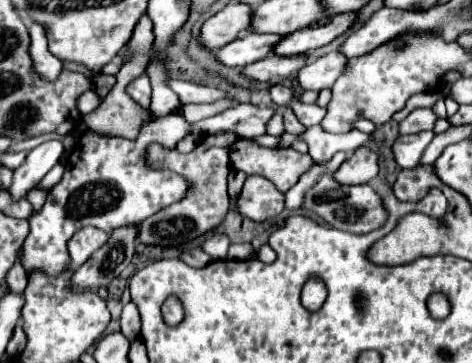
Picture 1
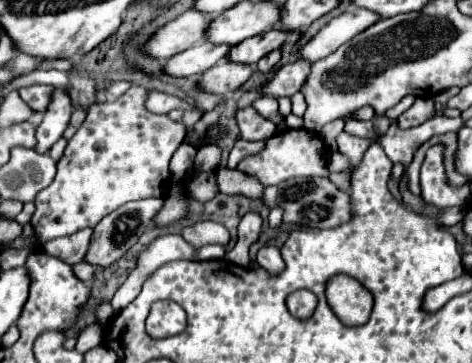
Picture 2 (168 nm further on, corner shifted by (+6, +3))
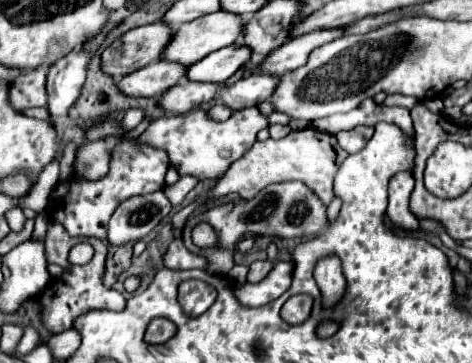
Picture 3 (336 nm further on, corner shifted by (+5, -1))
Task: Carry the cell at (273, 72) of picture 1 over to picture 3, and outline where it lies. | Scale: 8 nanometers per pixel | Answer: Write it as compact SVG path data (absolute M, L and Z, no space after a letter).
M183 78L179 80L179 84L175 84L175 88L169 88L159 98L159 104L173 114L185 114L191 112L193 108L199 108L203 102L211 102L217 90L219 84L193 82L189 78Z

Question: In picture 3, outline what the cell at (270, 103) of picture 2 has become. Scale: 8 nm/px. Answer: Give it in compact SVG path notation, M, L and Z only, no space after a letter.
M257 106L237 110L227 122L217 122L209 118L209 114L203 108L195 108L187 114L163 116L151 122L149 128L141 134L141 140L165 148L171 164L179 170L181 176L193 174L199 180L203 180L223 176L231 162L241 158L251 148L251 140L255 140L257 132L263 128L269 128L269 120L265 114L261 114Z

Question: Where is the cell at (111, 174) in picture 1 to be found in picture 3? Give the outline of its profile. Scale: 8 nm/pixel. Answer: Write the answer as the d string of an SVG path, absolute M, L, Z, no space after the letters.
M103 118L97 124L89 126L85 130L83 144L103 140L103 138L119 138L115 148L111 150L109 172L105 174L105 178L87 180L77 174L75 164L73 164L71 174L65 180L59 180L51 190L45 212L49 214L49 220L59 222L67 230L69 236L81 236L81 238L93 236L93 238L105 240L107 222L123 200L151 194L165 186L165 174L169 170L169 156L163 148L157 148L153 144L143 144L139 138L127 138L127 130L123 130L121 122L115 118Z

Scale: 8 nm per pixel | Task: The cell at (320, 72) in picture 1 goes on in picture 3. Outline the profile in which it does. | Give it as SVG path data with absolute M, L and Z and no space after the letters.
M251 74L241 78L231 88L221 90L221 102L225 102L233 110L241 110L245 106L257 106L269 100L279 86L277 74Z

